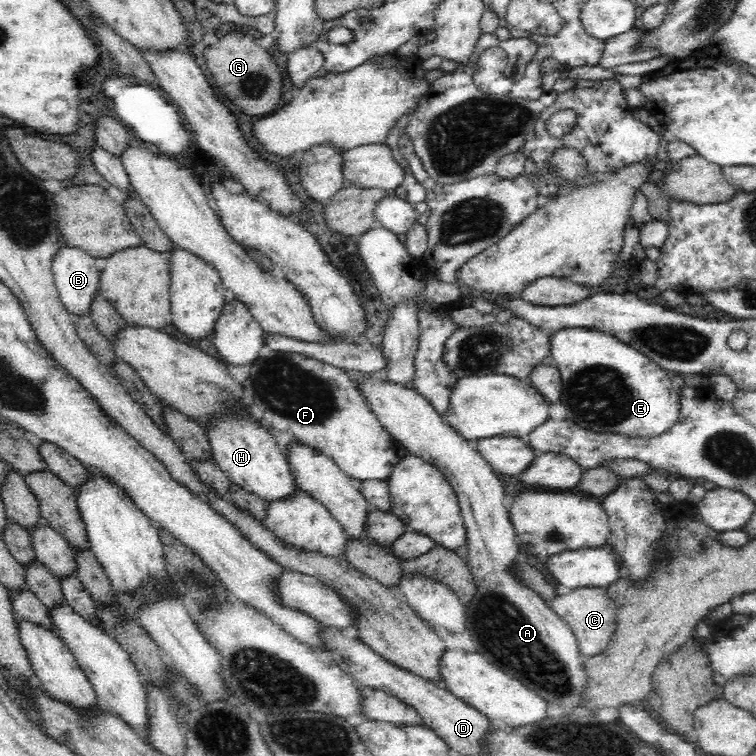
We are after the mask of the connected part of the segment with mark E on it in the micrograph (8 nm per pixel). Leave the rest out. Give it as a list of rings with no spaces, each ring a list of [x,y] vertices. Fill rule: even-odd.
[[[566,328],[553,335],[550,352],[553,363],[560,369],[564,384],[558,401],[567,410],[566,419],[578,423],[582,428],[646,439],[658,436],[678,420],[681,408],[678,393],[674,391],[670,380],[672,374],[630,344],[593,329]]]

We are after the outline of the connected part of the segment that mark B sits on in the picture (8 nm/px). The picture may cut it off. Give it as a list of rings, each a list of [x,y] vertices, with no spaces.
[[[65,243],[52,264],[52,273],[60,300],[67,311],[74,316],[90,316],[90,306],[100,292],[100,268],[96,266],[96,258],[90,256],[80,248],[70,248]]]

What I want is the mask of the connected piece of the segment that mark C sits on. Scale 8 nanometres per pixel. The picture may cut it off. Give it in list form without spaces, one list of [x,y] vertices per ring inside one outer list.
[[[603,587],[575,588],[568,594],[558,595],[550,604],[554,612],[572,627],[583,657],[602,654],[608,648],[616,630],[616,603],[602,589]]]

